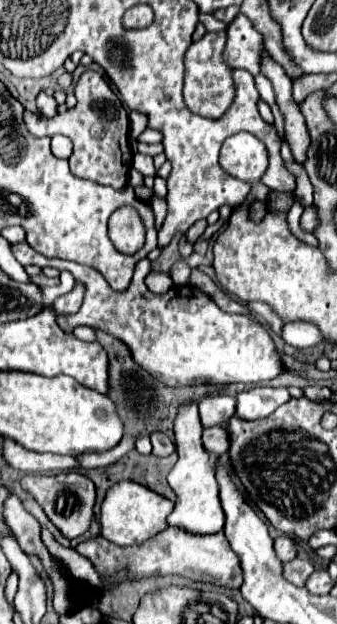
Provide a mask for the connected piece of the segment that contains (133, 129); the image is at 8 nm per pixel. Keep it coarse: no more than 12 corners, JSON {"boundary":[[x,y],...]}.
{"boundary":[[141,111],[129,113],[131,134],[147,128],[147,115]]}

